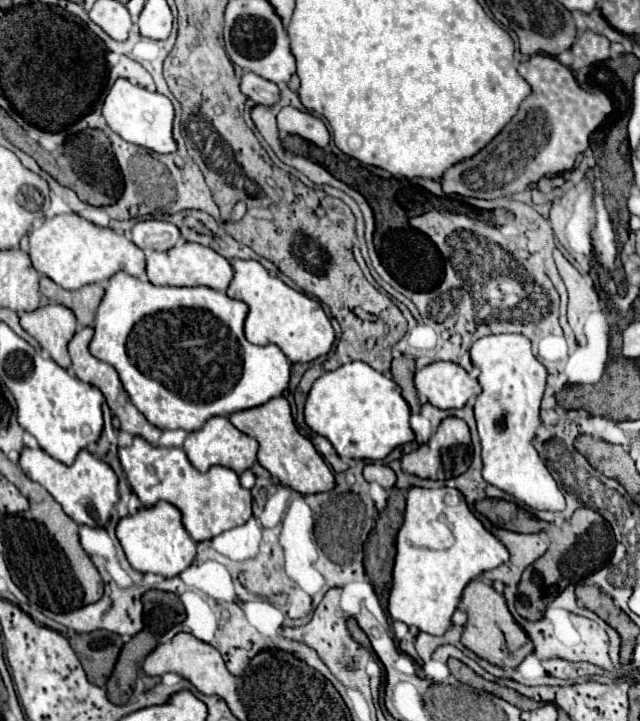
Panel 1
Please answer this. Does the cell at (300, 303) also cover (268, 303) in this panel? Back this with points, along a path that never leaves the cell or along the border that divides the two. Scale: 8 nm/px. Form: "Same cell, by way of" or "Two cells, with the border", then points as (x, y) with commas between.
Same cell, by way of (294, 297)

